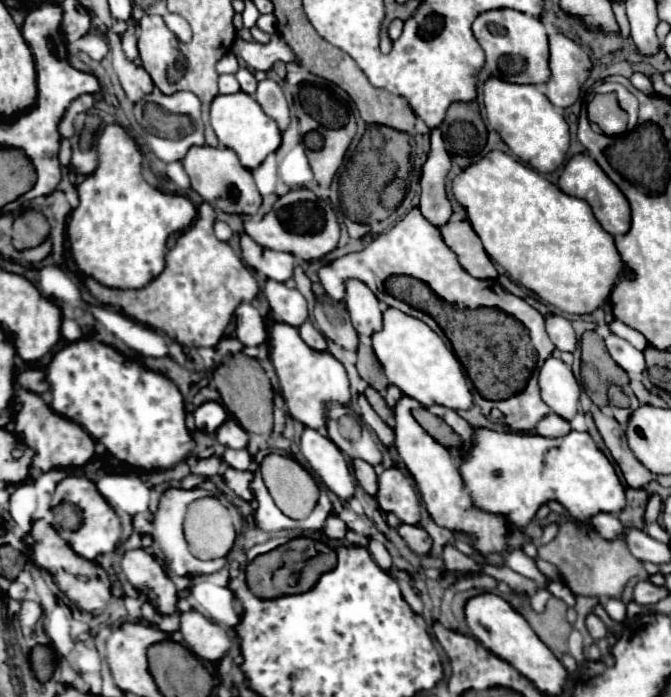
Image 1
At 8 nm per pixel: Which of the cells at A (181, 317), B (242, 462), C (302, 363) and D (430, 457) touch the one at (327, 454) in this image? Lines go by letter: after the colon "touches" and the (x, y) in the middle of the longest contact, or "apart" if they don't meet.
A: apart
B: apart
C: touches (311, 428)
D: apart

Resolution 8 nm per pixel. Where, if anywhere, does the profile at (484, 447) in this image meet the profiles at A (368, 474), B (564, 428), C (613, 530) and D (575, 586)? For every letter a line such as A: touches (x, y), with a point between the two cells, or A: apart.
A: apart
B: touches (555, 437)
C: touches (601, 512)
D: touches (578, 521)

